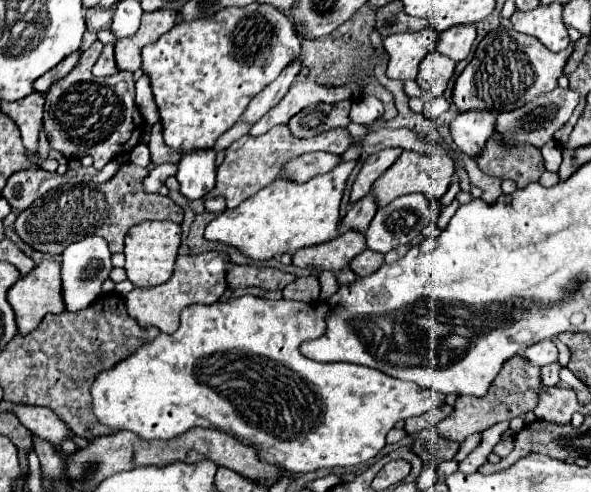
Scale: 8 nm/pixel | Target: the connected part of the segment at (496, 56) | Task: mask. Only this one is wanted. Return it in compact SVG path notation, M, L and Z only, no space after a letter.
M497 29L485 35L485 39L479 43L475 57L471 59L471 63L465 67L465 71L457 77L455 87L453 87L453 103L457 105L459 111L469 111L469 109L479 109L479 111L491 111L493 115L505 113L505 111L513 111L525 103L529 103L531 99L551 91L557 87L557 79L563 75L563 67L567 57L571 55L573 47L553 53L547 47L543 47L543 43L539 43L535 37L517 33L513 29Z

